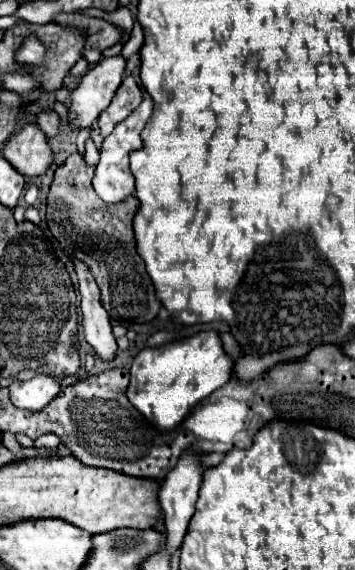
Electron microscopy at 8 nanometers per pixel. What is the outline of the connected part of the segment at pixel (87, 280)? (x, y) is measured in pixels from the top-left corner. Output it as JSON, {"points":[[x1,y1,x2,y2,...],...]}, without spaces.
{"points":[[74,260,80,294,82,294,82,328,86,342,94,348,94,352,102,360,112,360,116,354,116,338,112,336,110,316,100,304,100,288,96,288,96,280,92,280,92,272,82,260]]}

